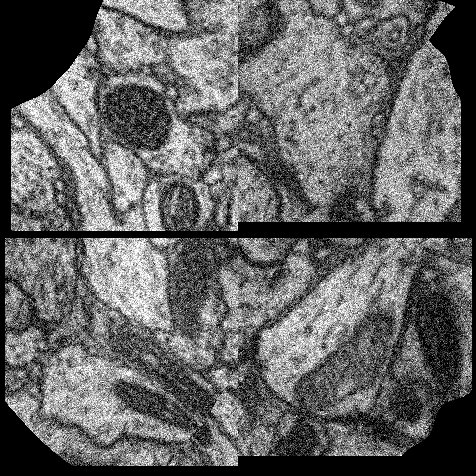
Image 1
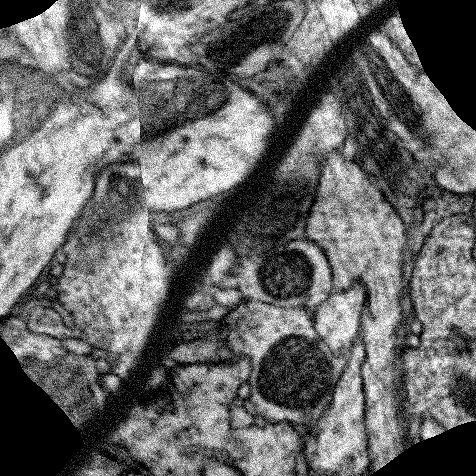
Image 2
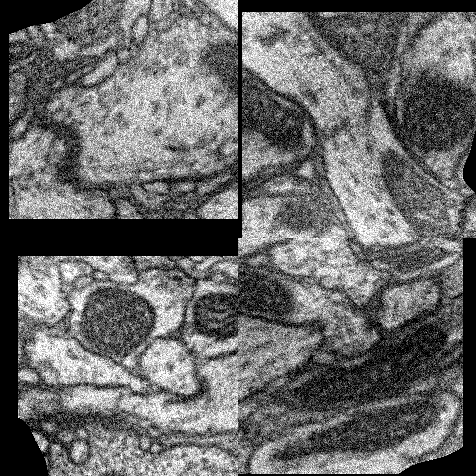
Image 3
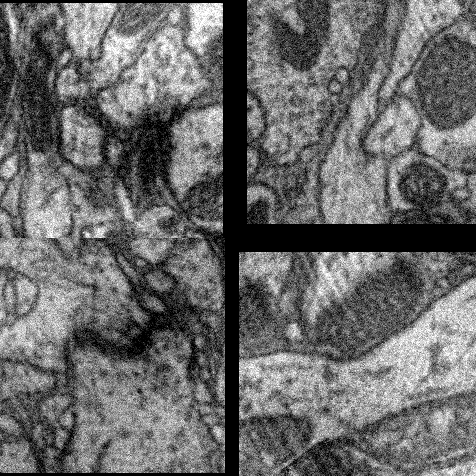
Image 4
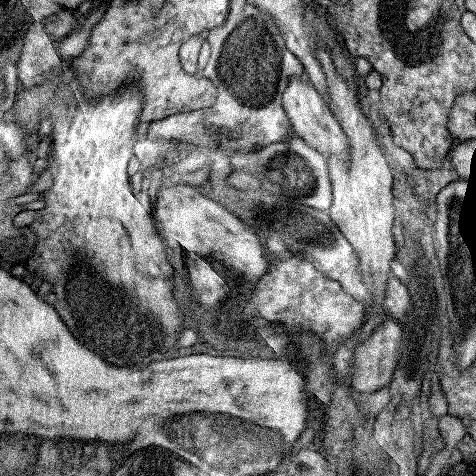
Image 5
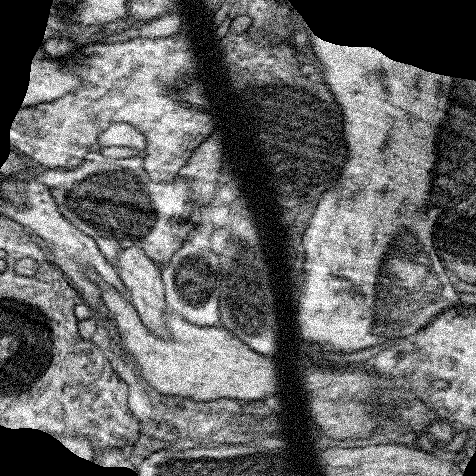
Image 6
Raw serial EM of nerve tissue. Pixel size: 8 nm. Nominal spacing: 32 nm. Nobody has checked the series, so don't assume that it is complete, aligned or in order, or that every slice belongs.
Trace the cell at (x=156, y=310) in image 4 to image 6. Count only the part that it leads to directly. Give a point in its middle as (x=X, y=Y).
(x=163, y=27)

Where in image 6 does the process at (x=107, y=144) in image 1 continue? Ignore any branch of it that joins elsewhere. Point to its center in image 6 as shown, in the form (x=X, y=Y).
(x=140, y=277)

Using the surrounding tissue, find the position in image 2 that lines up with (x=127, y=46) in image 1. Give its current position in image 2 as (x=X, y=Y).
(x=265, y=448)

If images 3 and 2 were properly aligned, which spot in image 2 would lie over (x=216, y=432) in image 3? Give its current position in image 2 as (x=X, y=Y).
(x=401, y=258)

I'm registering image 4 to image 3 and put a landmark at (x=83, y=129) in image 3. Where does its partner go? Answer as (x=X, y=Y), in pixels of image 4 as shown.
(x=140, y=364)

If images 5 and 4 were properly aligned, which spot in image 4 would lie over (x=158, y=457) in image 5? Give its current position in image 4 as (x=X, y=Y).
(x=319, y=457)

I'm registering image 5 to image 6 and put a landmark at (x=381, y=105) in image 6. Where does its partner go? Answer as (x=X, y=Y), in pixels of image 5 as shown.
(x=61, y=371)

